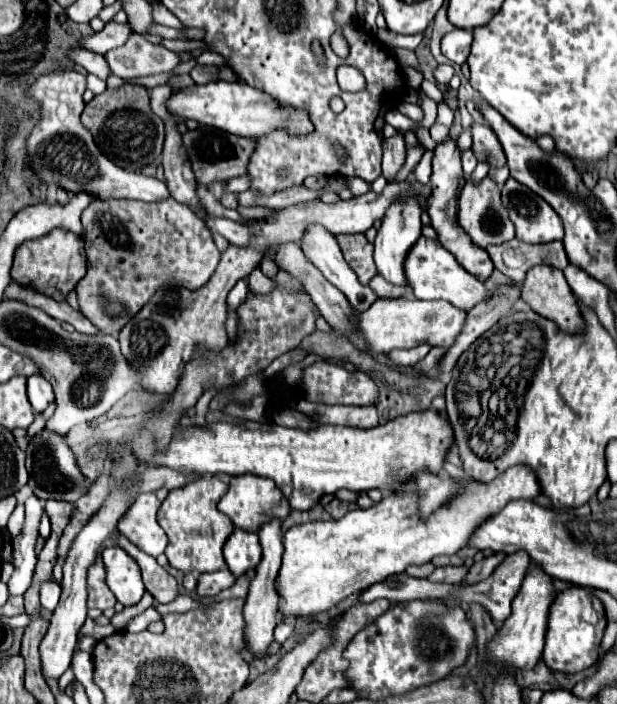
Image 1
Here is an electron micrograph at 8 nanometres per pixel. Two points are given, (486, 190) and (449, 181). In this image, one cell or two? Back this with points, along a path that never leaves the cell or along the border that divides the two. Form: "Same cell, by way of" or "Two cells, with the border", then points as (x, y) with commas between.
Two cells, with the border (458, 207), (458, 198), (462, 186), (464, 186), (464, 182), (468, 180)

